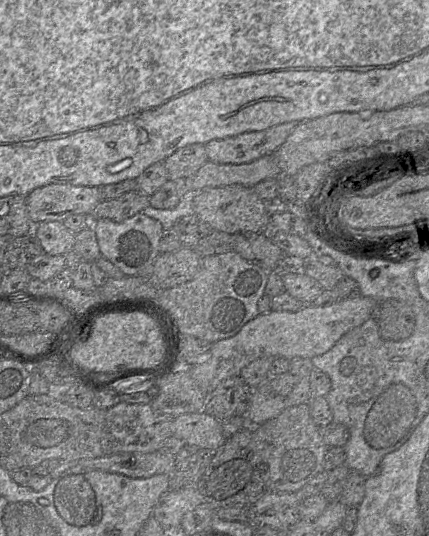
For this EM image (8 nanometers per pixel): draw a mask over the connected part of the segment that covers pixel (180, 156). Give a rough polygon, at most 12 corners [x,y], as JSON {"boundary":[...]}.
{"boundary":[[204,144],[164,160],[168,180],[190,177],[207,161]]}

